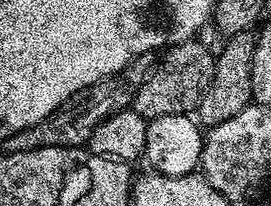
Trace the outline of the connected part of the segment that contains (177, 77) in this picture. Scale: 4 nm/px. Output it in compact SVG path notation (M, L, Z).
M192 38L186 43L176 43L165 52L166 55L158 63L158 68L143 81L134 95L132 109L147 121L168 117L169 115L185 115L193 112L202 95L209 89L214 79L215 52L209 51L204 44Z

